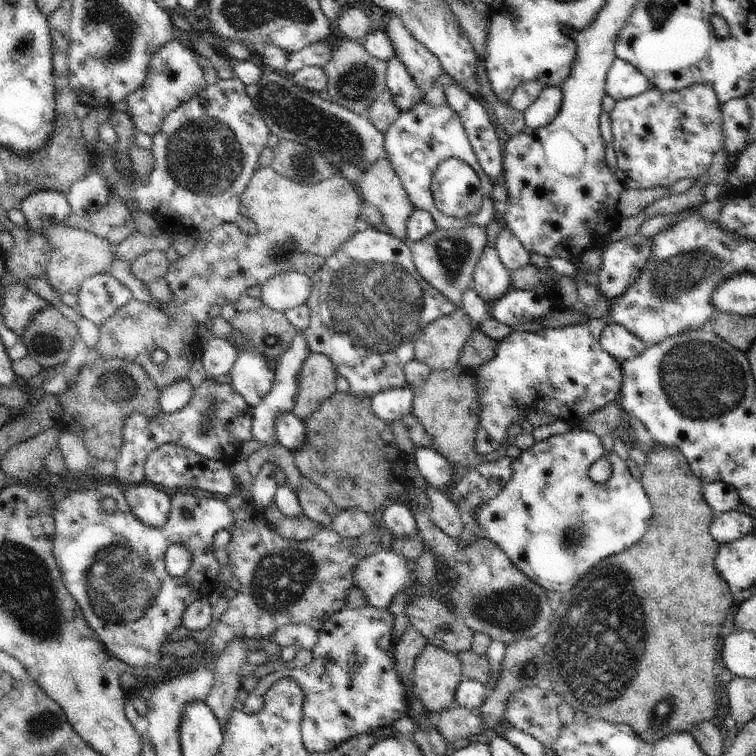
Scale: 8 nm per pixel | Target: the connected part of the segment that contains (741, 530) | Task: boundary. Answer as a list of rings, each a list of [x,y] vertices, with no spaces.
[[[738,511],[725,512],[715,517],[714,522],[710,524],[710,534],[720,545],[753,534],[753,530],[752,516]]]

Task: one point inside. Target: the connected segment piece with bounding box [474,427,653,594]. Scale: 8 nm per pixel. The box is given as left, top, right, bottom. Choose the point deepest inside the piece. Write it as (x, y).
(554, 523)

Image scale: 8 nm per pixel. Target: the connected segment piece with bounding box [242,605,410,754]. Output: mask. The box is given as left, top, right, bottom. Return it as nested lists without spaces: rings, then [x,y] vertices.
[[[370,605],[358,608],[344,607],[335,612],[324,621],[322,628],[318,630],[320,640],[312,650],[311,663],[301,668],[282,668],[282,670],[276,670],[264,676],[256,688],[248,693],[242,711],[244,714],[256,714],[261,705],[261,696],[270,690],[270,686],[274,686],[274,683],[282,678],[292,678],[299,682],[302,694],[304,694],[301,737],[304,748],[309,754],[329,753],[350,738],[363,734],[372,735],[381,728],[392,727],[394,722],[404,718],[410,710],[408,708],[408,688],[404,686],[404,680],[400,680],[400,674],[396,670],[396,652],[393,652],[396,644],[392,638],[394,620],[394,614],[386,608],[374,608]]]

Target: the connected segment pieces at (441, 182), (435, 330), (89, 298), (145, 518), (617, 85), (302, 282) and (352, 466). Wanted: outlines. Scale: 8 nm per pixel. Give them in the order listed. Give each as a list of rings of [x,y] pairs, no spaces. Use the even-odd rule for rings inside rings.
[[[448,158],[439,164],[432,177],[431,191],[436,208],[455,218],[478,213],[484,198],[474,169],[457,158]]]
[[[461,308],[456,314],[441,316],[426,325],[423,332],[415,339],[415,358],[428,364],[432,371],[448,370],[459,362],[464,345],[470,338],[476,325]]]
[[[109,272],[86,279],[77,296],[77,312],[99,326],[133,299],[130,289]]]
[[[150,482],[126,485],[124,492],[128,504],[142,524],[162,528],[170,514],[170,495]]]
[[[616,57],[612,68],[606,77],[605,91],[615,101],[628,99],[646,92],[651,87],[651,82],[632,64]]]
[[[298,271],[282,272],[262,286],[261,300],[272,310],[283,313],[304,304],[312,292],[311,277]]]
[[[349,391],[336,392],[324,402],[320,410],[316,410],[305,420],[304,426],[306,426],[306,442],[302,444],[302,448],[291,452],[294,464],[304,476],[308,476],[318,488],[331,496],[333,503],[340,511],[361,508],[372,517],[378,509],[385,511],[396,502],[406,504],[412,512],[422,508],[406,496],[412,488],[418,489],[418,487],[415,487],[414,482],[406,476],[408,459],[406,454],[396,446],[391,423],[378,418],[372,412],[372,398],[358,398],[358,396],[352,396]]]

